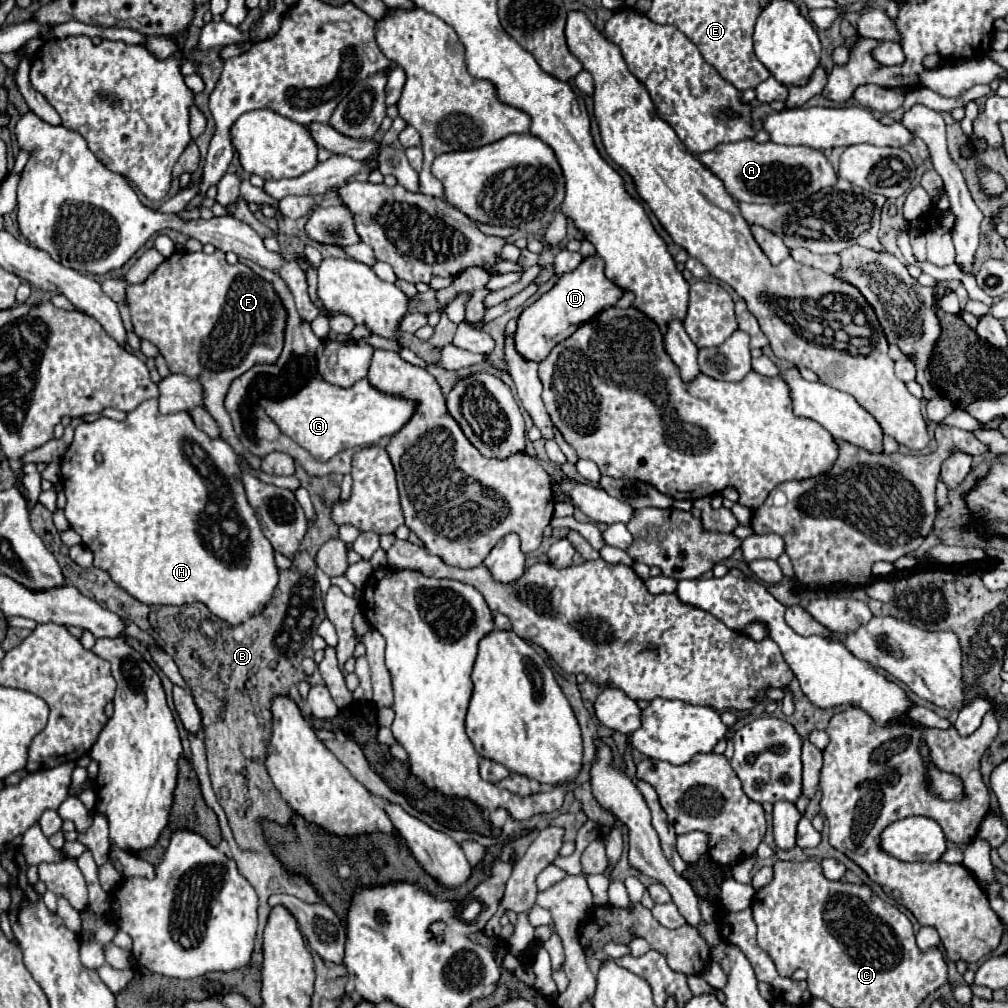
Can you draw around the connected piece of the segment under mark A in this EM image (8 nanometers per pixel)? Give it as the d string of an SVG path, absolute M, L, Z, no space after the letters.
M745 139L737 143L723 143L713 151L699 155L697 159L725 183L727 193L735 201L769 205L795 203L799 199L809 199L817 191L837 183L837 173L829 159L821 151L803 145L787 147L773 141L755 143L753 139Z

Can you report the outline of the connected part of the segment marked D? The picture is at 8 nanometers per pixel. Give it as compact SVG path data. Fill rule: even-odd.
M587 257L575 271L561 275L551 291L541 295L533 305L529 305L517 319L517 333L515 333L515 349L527 361L543 361L551 349L565 341L569 335L577 331L581 323L587 323L601 311L613 307L623 295L615 283L611 283L603 275L603 259Z

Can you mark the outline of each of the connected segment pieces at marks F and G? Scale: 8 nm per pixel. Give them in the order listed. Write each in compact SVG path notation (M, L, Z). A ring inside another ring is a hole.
M219 249L213 255L175 251L169 259L165 259L159 265L159 269L153 275L149 275L145 283L127 287L127 301L131 309L133 331L141 339L151 341L159 349L171 373L183 373L201 383L203 405L217 421L221 439L227 439L237 457L241 457L247 465L251 465L255 471L261 471L261 459L251 451L247 451L239 441L239 437L235 435L231 417L223 407L223 399L233 379L243 375L243 371L251 369L255 363L275 363L275 359L283 349L283 327L287 315L273 287L265 279L255 275L247 265L241 263L229 265L225 261L223 251Z
M321 377L307 379L307 383L293 395L285 395L281 399L263 397L259 405L277 423L281 433L307 449L317 461L329 461L343 449L365 447L383 437L395 435L395 431L399 431L399 427L403 427L403 423L407 423L415 411L415 403L385 395L373 389L367 379L343 389L327 383Z

